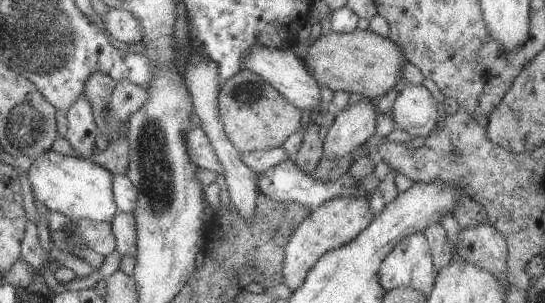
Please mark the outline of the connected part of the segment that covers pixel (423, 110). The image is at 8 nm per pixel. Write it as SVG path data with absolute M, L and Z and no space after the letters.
M402 86L391 106L393 123L414 138L426 137L438 124L437 105L424 86Z

